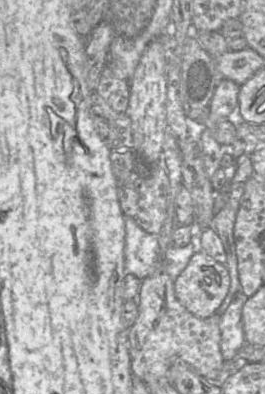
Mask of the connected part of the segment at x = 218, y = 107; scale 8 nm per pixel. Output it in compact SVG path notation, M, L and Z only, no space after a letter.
M222 78L217 85L210 101L208 116L211 121L230 121L234 124L243 123L238 106L240 86L235 82Z

